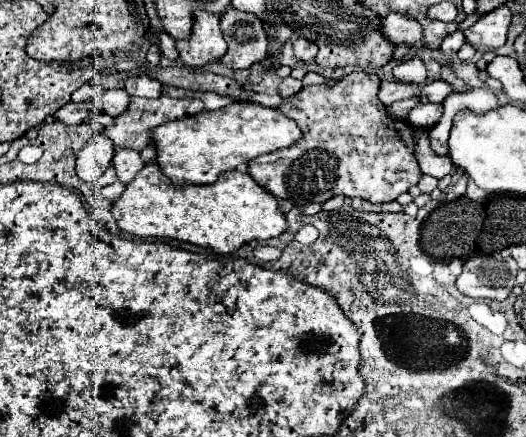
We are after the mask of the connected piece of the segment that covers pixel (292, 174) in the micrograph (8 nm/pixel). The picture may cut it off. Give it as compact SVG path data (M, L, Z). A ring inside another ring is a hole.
M356 71L342 77L334 87L302 87L278 109L298 123L302 139L248 163L250 177L276 199L288 199L296 207L326 203L334 195L386 203L406 193L422 177L414 157L414 135L418 131L408 121L394 121L386 115L386 107L378 99L376 75Z

